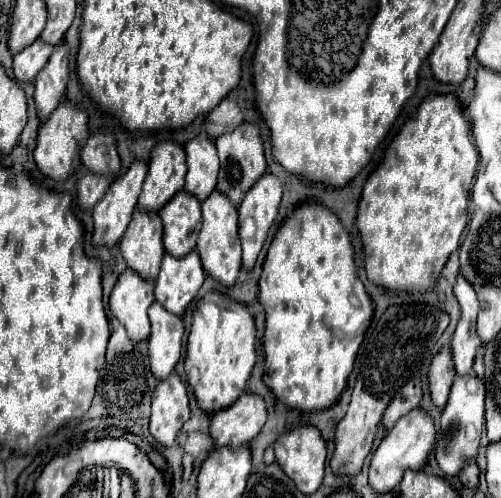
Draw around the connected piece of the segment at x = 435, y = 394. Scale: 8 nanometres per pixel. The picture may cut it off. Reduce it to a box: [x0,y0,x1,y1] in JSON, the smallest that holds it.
[428,348,456,406]

